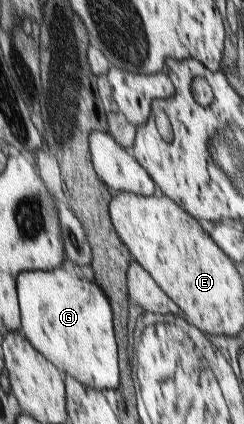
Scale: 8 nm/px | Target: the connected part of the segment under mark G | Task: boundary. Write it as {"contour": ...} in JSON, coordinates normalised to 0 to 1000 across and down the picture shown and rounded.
{"contour":[[[270,630],[86,644],[70,682],[90,781],[262,887],[291,884],[381,917],[488,917],[492,823],[459,712],[389,660],[340,663],[266,639]]]}

